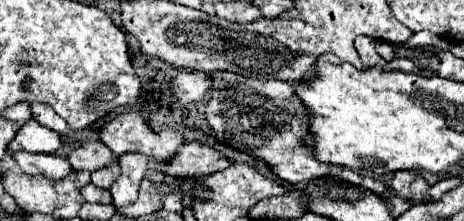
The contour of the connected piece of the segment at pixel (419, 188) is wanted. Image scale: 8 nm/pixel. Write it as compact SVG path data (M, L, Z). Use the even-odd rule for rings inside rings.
M397 170L393 180L387 182L387 186L402 198L413 198L413 200L423 200L427 196L429 184L421 178L418 171Z

